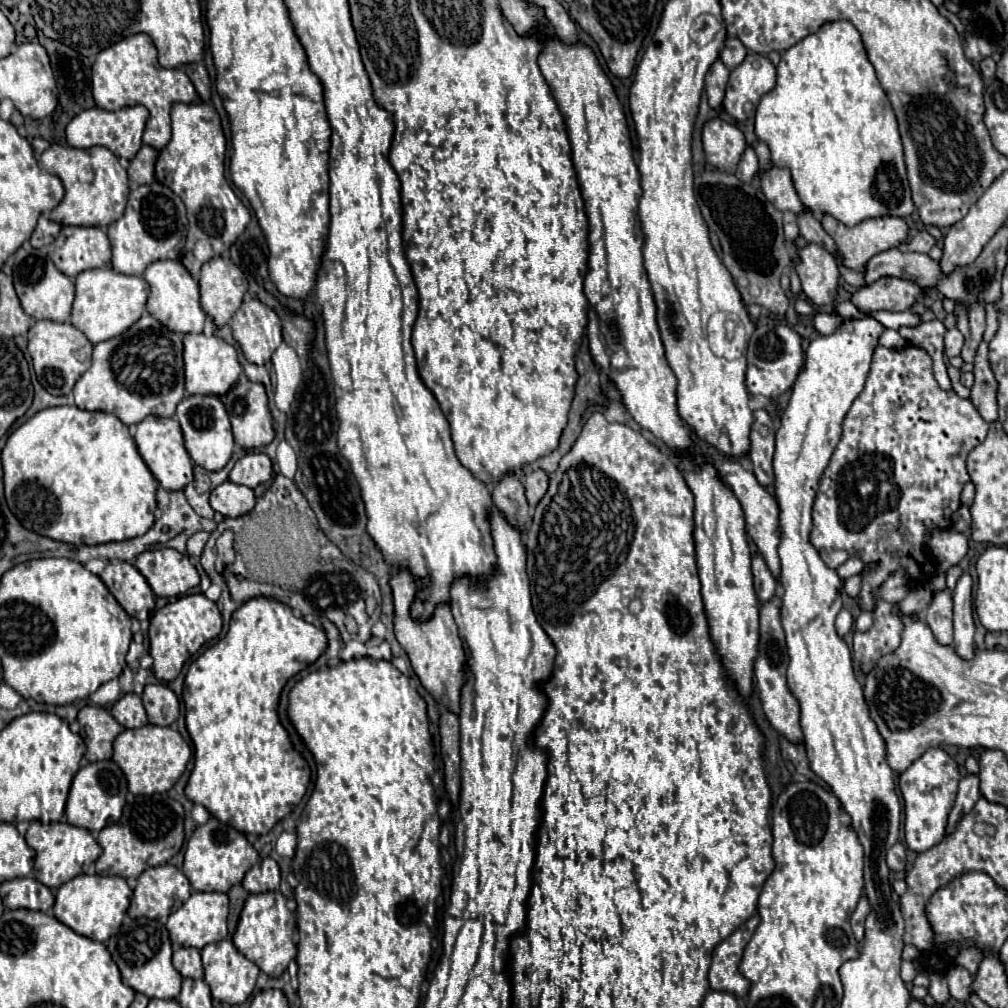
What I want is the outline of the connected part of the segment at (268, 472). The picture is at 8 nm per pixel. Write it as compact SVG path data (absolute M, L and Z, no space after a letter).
M249 451L235 463L233 471L229 473L229 481L255 489L259 483L269 481L271 475L273 475L271 459L261 451Z

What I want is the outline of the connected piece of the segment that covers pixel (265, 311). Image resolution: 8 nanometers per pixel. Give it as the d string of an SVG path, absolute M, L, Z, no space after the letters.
M247 297L231 319L233 337L247 361L265 365L281 345L281 319L255 297Z

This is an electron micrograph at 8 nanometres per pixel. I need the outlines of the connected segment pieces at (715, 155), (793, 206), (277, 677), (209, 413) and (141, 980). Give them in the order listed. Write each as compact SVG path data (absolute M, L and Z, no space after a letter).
M721 117L709 119L703 125L703 149L711 165L725 169L727 173L733 173L733 167L737 165L745 147L747 143L743 133L735 125L723 121Z
M771 165L767 169L763 169L759 173L761 177L761 191L763 195L781 211L803 211L803 203L799 201L793 181L791 181L791 173L787 169L781 169L777 165Z
M273 597L249 599L233 613L227 635L193 661L185 677L185 723L195 745L195 767L185 787L187 799L201 803L213 817L237 827L237 831L255 835L267 835L277 821L301 803L311 781L311 769L303 755L295 751L287 729L279 721L279 693L293 675L315 663L325 649L327 635L323 627L295 617L289 605Z
M187 395L175 411L175 417L185 435L185 447L191 459L207 471L221 471L233 453L233 431L227 409L217 395Z
M127 915L121 929L107 941L107 949L113 955L117 967L121 969L125 983L135 991L147 995L149 999L153 997L177 999L177 995L181 993L183 977L171 963L171 955L173 955L171 939L167 927L161 921L147 919L147 917L133 919Z

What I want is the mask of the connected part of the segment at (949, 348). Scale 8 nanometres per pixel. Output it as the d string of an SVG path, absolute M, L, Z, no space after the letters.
M949 329L945 333L945 355L947 357L957 357L961 353L961 347L963 347L963 335L959 329Z

